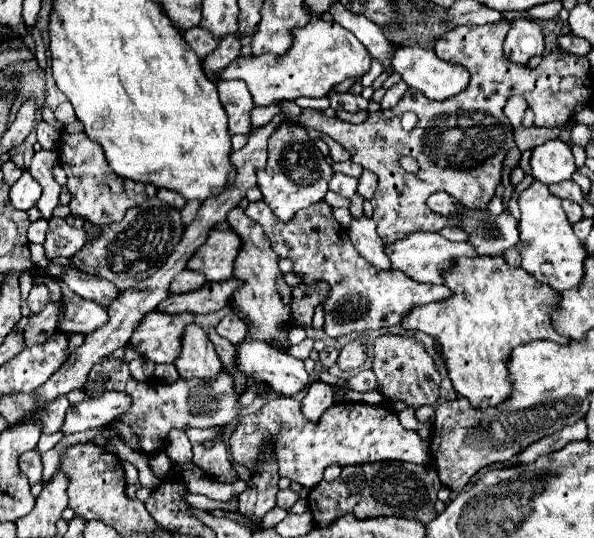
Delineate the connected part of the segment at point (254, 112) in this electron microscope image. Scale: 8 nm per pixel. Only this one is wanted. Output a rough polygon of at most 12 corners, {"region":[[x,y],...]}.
{"region":[[279,103],[251,109],[251,131],[283,115]]}

